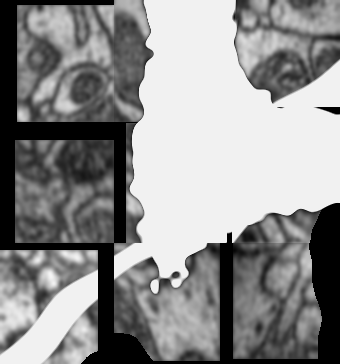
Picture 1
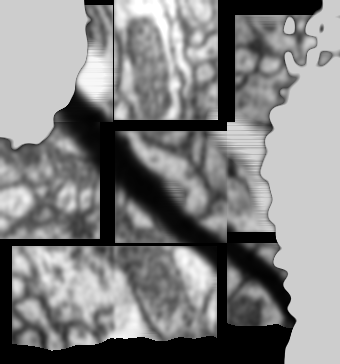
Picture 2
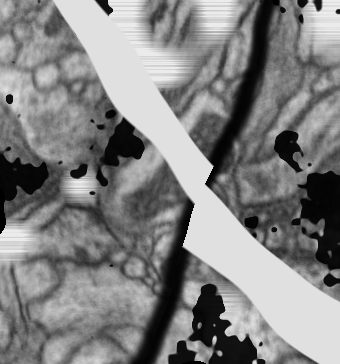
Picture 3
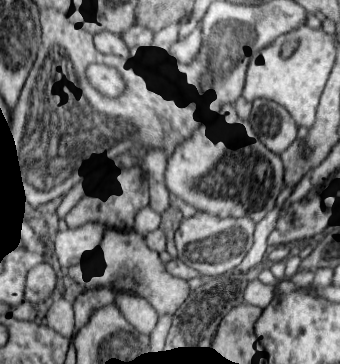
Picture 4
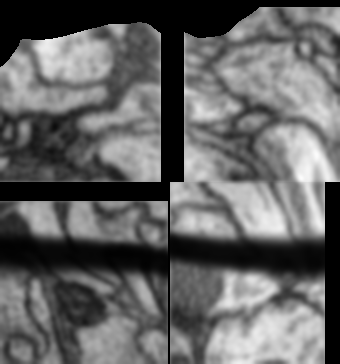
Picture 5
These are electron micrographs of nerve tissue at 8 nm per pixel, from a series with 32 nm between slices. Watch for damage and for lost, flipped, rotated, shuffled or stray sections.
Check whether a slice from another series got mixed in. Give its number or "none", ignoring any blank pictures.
5

